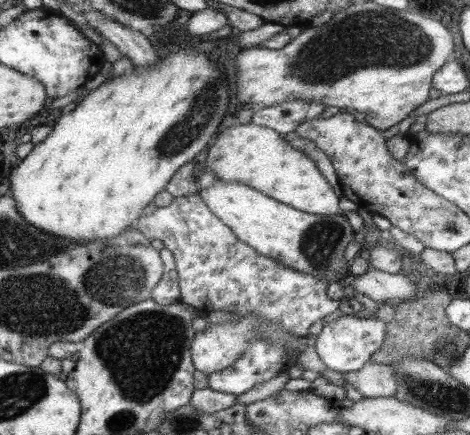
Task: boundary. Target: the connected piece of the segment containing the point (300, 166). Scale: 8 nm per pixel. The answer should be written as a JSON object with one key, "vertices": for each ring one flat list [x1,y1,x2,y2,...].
{"vertices":[[249,122,225,128,207,150,206,168,212,170,223,182,246,183,247,186,308,214,339,214,339,196,333,192,333,186,319,172,315,162,304,151,289,144,284,134,271,127]]}

